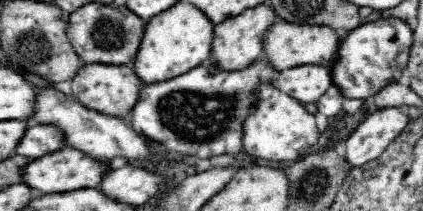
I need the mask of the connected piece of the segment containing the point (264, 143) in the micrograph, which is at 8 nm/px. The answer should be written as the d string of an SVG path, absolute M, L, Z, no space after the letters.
M264 84L258 96L255 111L244 122L243 148L246 153L286 164L288 160L298 160L312 154L315 147L322 143L322 131L315 116L299 100L284 94L272 84Z

